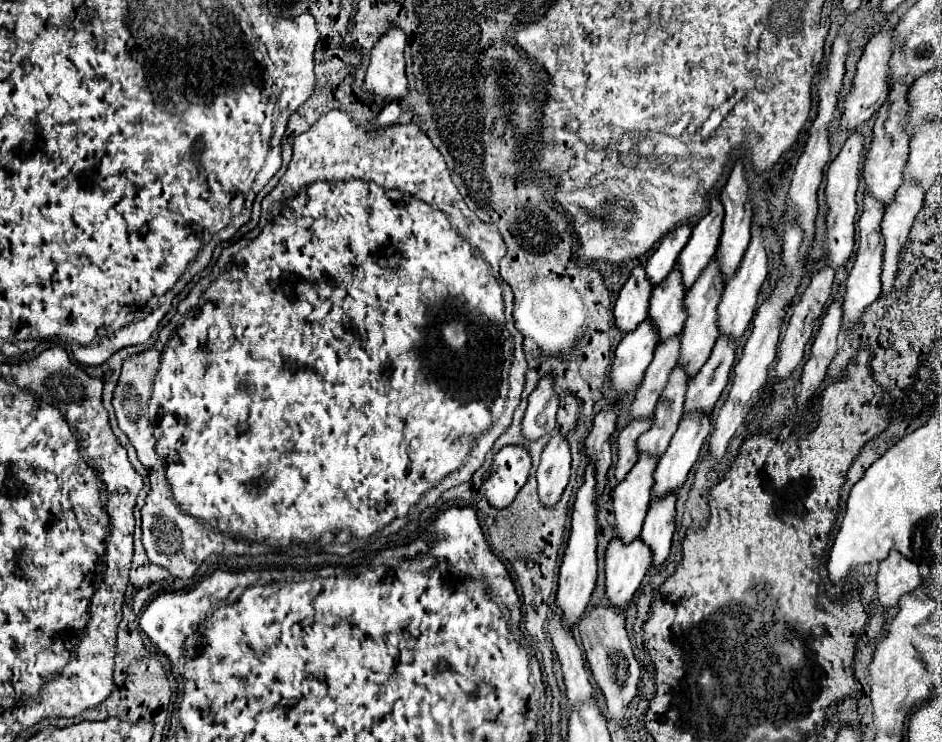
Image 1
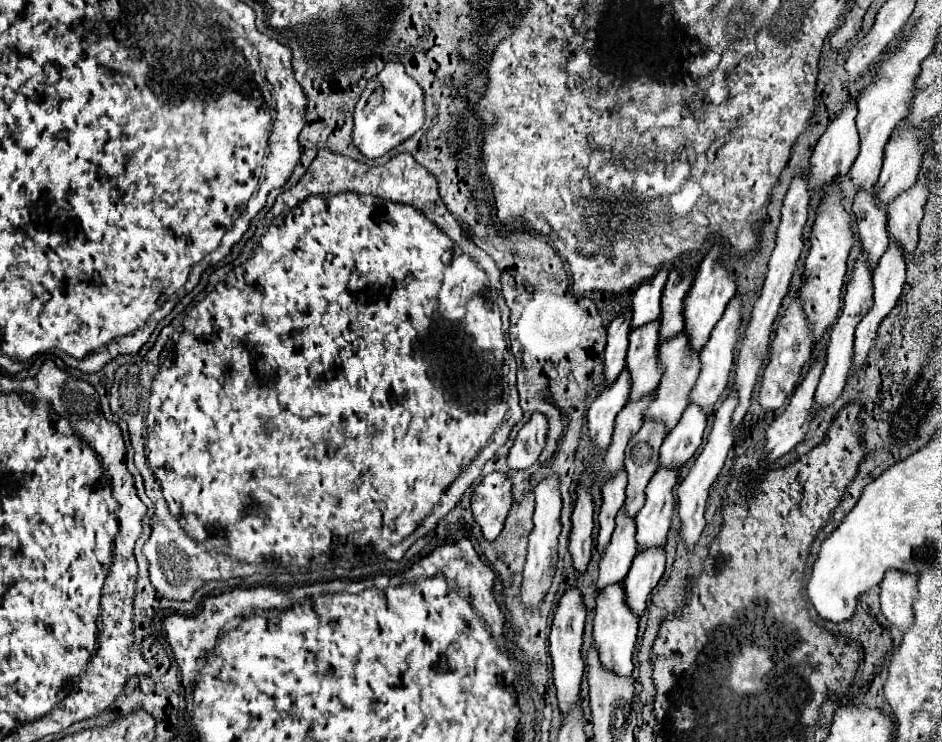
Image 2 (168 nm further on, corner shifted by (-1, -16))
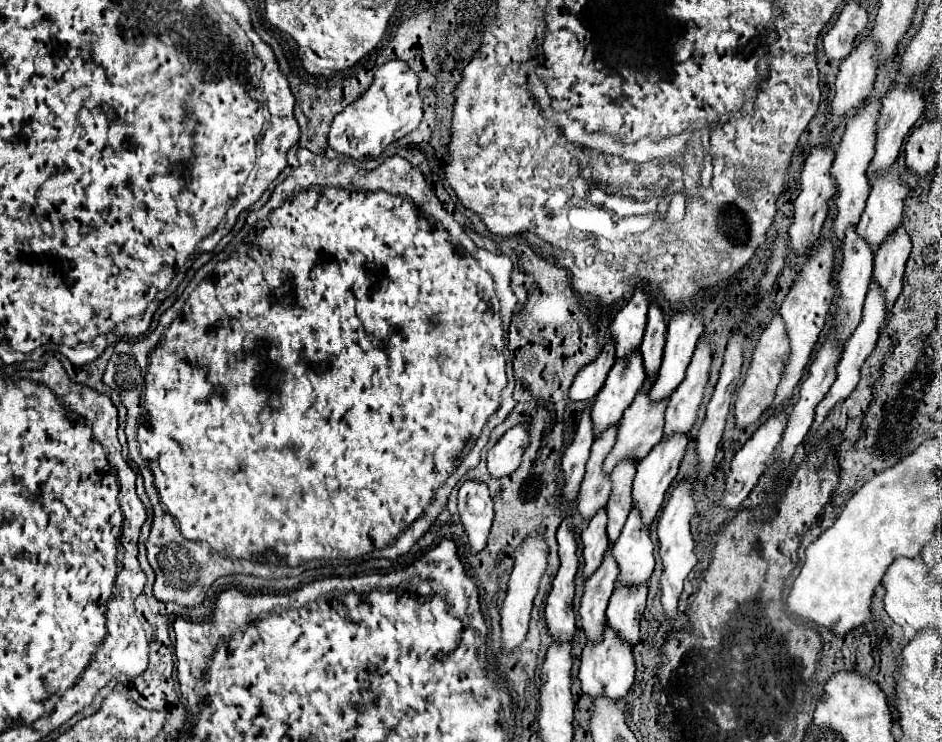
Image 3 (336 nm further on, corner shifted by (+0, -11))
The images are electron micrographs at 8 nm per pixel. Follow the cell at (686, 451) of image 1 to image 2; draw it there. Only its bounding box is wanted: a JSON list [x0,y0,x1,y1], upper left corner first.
[636,470,680,552]

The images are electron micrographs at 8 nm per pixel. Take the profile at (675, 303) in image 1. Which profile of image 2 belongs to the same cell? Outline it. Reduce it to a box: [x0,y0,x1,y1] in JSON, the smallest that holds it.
[626,320,662,402]

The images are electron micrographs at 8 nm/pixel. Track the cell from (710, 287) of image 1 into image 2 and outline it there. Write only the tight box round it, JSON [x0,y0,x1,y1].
[644,334,700,434]

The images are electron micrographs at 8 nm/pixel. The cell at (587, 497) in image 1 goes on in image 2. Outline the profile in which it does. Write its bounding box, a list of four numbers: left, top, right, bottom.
[550,586,586,716]

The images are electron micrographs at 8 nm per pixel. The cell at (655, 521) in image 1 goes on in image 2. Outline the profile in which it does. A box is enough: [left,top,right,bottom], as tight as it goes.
[622,548,666,618]

